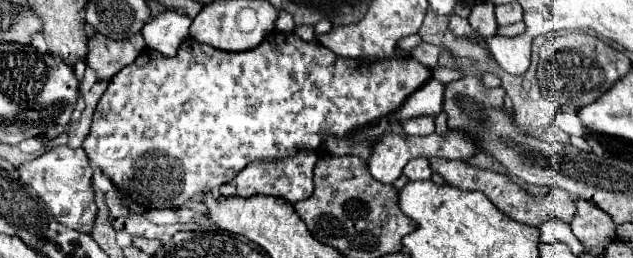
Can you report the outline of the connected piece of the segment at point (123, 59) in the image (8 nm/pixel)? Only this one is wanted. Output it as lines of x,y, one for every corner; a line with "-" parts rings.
106,35
90,37
88,67
92,67
98,79
112,79
122,67
132,65
136,57
146,49
142,35
134,35
124,41
114,41

